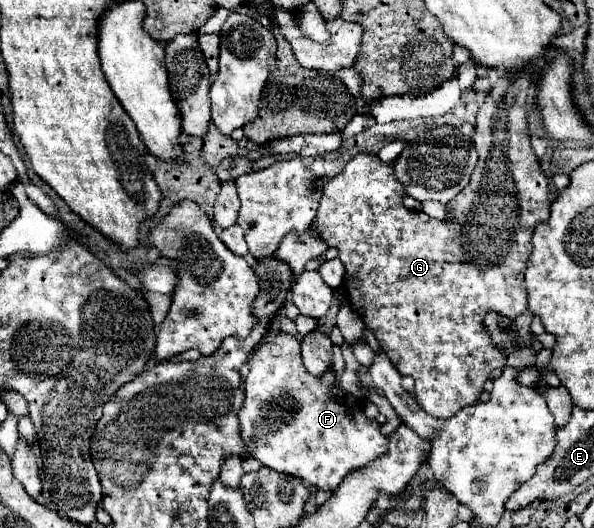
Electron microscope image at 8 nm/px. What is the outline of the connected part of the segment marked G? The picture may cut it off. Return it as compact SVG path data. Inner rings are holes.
M524 68L520 74L516 74L516 76L512 76L510 78L510 74L504 74L504 76L500 76L498 78L498 82L496 82L496 86L488 92L488 96L486 96L486 100L484 100L484 104L480 106L480 110L478 110L478 116L476 116L476 132L474 132L474 144L476 144L476 152L478 152L478 164L476 164L476 168L474 168L474 174L472 174L472 180L470 180L470 184L456 196L456 204L450 204L452 206L452 210L456 212L456 218L454 220L434 220L434 218L430 218L430 222L426 222L424 220L424 212L414 212L414 210L408 210L406 206L404 206L404 186L394 178L394 176L388 176L388 172L394 172L392 168L392 164L384 164L384 162L380 162L380 158L376 156L376 154L358 154L358 156L354 156L346 166L344 166L344 170L340 172L340 174L336 174L334 178L330 178L328 182L326 182L326 186L322 188L322 200L320 200L320 208L318 208L318 214L316 214L316 228L318 228L318 234L326 240L326 244L330 246L330 248L336 248L338 250L338 258L342 260L342 264L344 264L344 268L346 268L346 276L344 276L344 288L346 288L346 292L348 292L348 298L350 298L350 304L352 304L352 308L360 314L360 318L364 320L364 324L366 324L366 328L370 328L372 332L374 332L374 336L376 336L376 340L378 340L378 344L380 344L380 348L386 352L386 356L390 358L390 362L394 364L394 368L402 374L402 376L412 376L414 380L416 380L416 386L414 386L414 400L416 400L416 404L422 408L422 410L426 410L430 416L434 416L434 418L450 418L450 416L454 416L458 410L462 410L464 406L472 406L472 404L476 404L478 402L478 398L480 398L480 394L484 392L484 384L486 384L486 380L490 378L490 372L492 370L496 370L496 368L502 368L502 366L506 366L506 356L498 350L498 348L494 348L492 344L490 344L490 334L486 332L486 328L484 328L484 316L490 312L490 310L494 310L494 312L500 312L500 314L504 314L504 316L520 316L522 312L526 312L526 286L524 286L524 272L526 272L526 264L528 264L528 258L530 258L530 252L532 252L532 232L534 232L534 228L538 226L538 224L542 224L542 222L546 222L548 220L548 214L550 214L550 194L548 194L548 178L544 176L544 172L542 172L542 168L538 168L538 158L534 156L534 152L532 152L532 146L530 146L530 130L528 130L528 118L526 118L526 104L528 104L528 94L530 94L530 86L532 86L532 70L530 68ZM404 222L414 222L416 224L416 228L418 228L418 224L420 222L426 222L426 224L422 224L422 240L418 240L416 236L416 230L414 230L414 234L410 232L410 230L406 230L406 234L402 234L400 236L400 230L398 228L402 228L404 226Z

